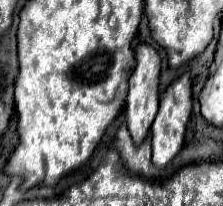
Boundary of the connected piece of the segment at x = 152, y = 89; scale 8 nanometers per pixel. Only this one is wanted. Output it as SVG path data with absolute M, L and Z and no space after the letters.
M150 45L136 47L136 63L130 75L130 89L126 97L126 125L134 145L140 145L152 127L160 101L160 57Z

